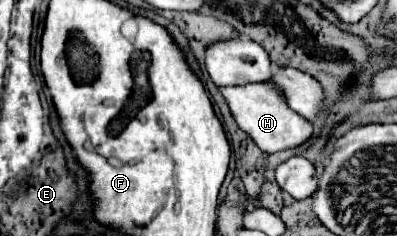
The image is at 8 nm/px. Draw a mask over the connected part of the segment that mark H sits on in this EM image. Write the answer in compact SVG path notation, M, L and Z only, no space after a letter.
M249 83L239 87L231 85L231 87L219 87L219 91L225 97L239 129L245 131L255 141L255 145L265 153L277 153L299 147L313 133L313 125L287 107L281 91L273 83Z

